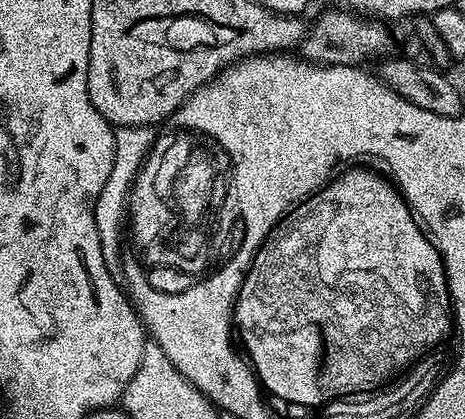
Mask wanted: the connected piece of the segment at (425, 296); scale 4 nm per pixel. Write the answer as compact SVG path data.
M352 171L352 175L344 175L344 183L340 187L332 187L332 191L324 191L320 199L312 199L312 203L304 203L272 239L268 239L268 247L260 251L260 259L256 259L256 267L252 267L252 275L248 275L248 283L244 283L244 295L240 295L240 327L244 327L244 339L248 339L248 347L252 347L252 359L256 359L256 367L260 367L260 375L264 375L264 383L272 387L272 391L280 391L284 399L296 399L296 403L320 403L320 399L332 399L332 395L352 395L352 391L368 391L368 387L380 387L380 381L390 381L392 375L400 375L400 371L412 371L416 375L416 392L423 394L423 386L428 383L444 383L444 367L400 367L400 363L408 363L408 359L416 359L420 351L428 351L428 347L436 347L444 335L448 335L448 291L444 291L444 263L446 256L440 242L434 238L430 229L424 230L424 239L420 239L420 231L412 227L412 219L418 213L408 195L398 185L395 177L392 187L384 183L384 179L372 179L368 171Z

